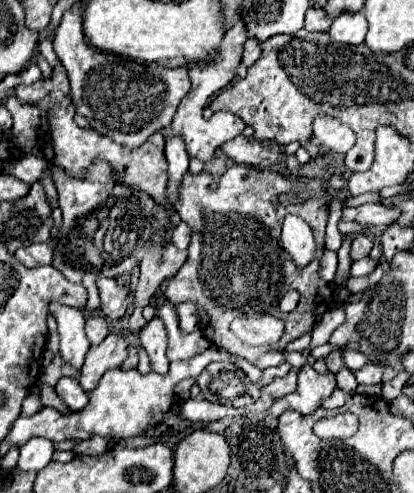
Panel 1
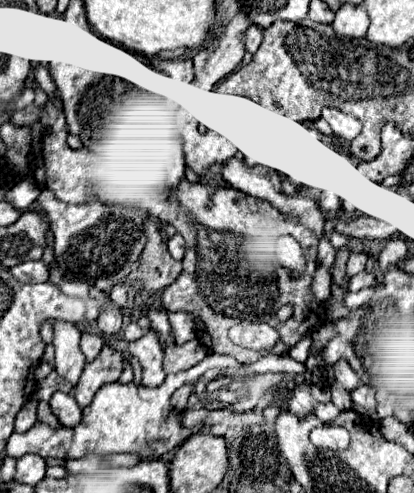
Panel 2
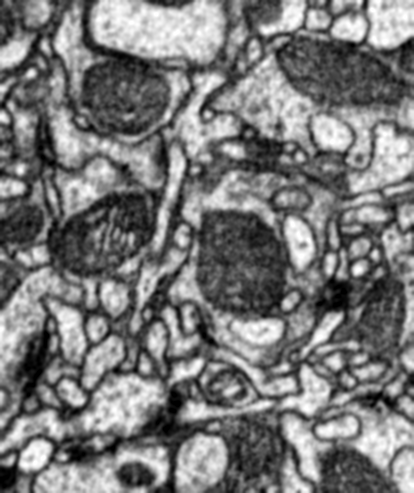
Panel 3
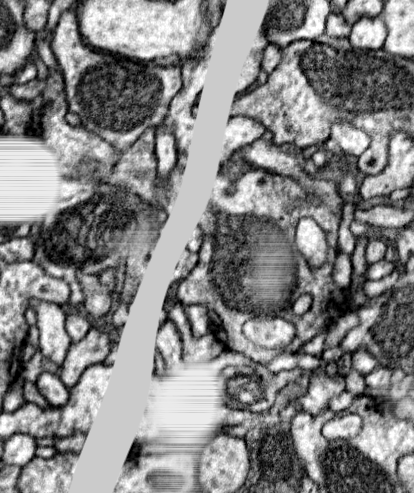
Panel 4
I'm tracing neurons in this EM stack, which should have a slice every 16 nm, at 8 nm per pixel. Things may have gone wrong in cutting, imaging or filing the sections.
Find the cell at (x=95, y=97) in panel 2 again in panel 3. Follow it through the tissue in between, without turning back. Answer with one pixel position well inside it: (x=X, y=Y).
(x=126, y=99)

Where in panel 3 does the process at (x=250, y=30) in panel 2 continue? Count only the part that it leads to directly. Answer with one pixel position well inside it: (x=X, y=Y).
(x=254, y=48)

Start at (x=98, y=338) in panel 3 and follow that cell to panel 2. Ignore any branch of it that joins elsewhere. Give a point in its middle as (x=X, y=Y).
(x=91, y=345)

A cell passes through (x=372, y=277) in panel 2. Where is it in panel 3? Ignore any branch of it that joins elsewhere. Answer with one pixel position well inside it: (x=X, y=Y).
(x=361, y=269)

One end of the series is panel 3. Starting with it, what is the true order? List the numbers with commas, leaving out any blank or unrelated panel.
3, 1, 4, 2

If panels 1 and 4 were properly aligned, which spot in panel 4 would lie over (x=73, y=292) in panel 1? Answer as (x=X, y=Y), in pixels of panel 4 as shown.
(x=53, y=287)

